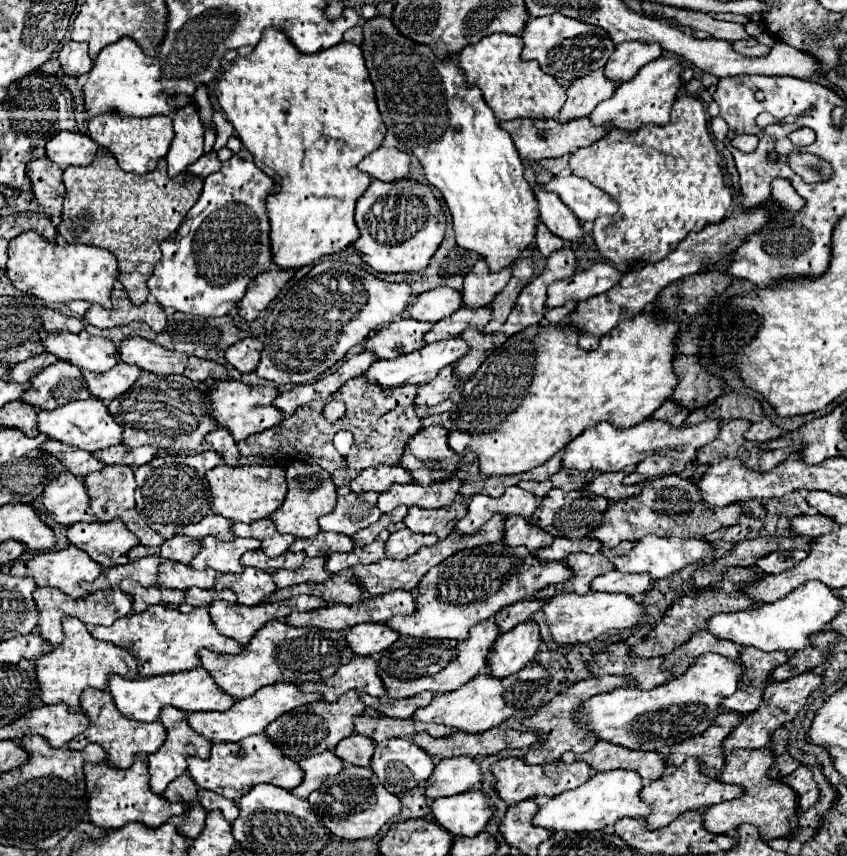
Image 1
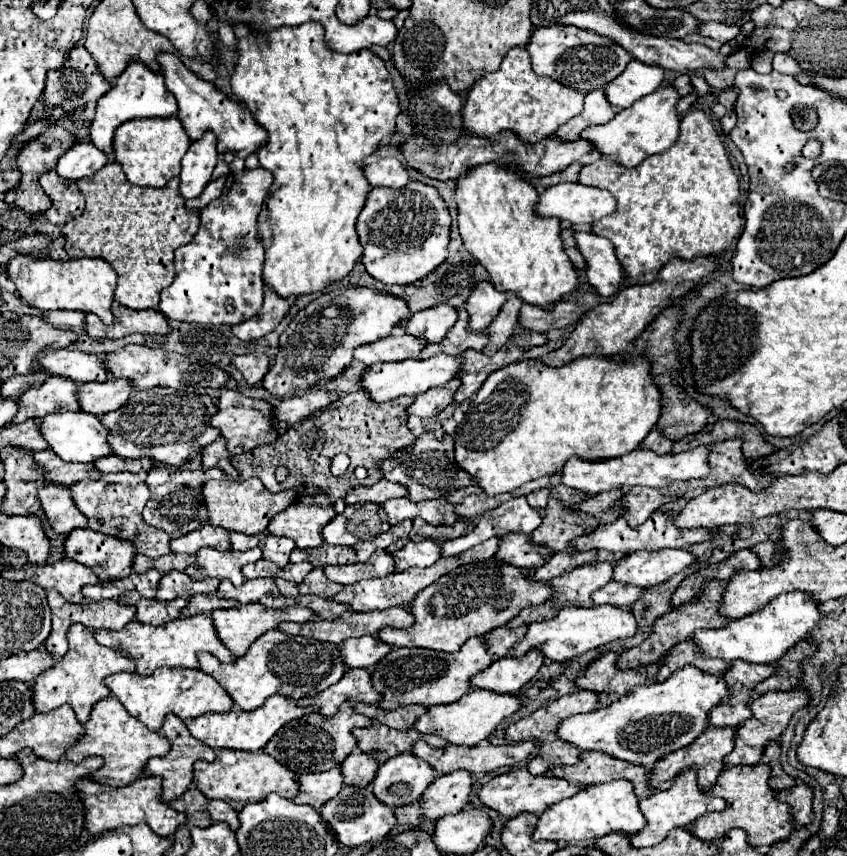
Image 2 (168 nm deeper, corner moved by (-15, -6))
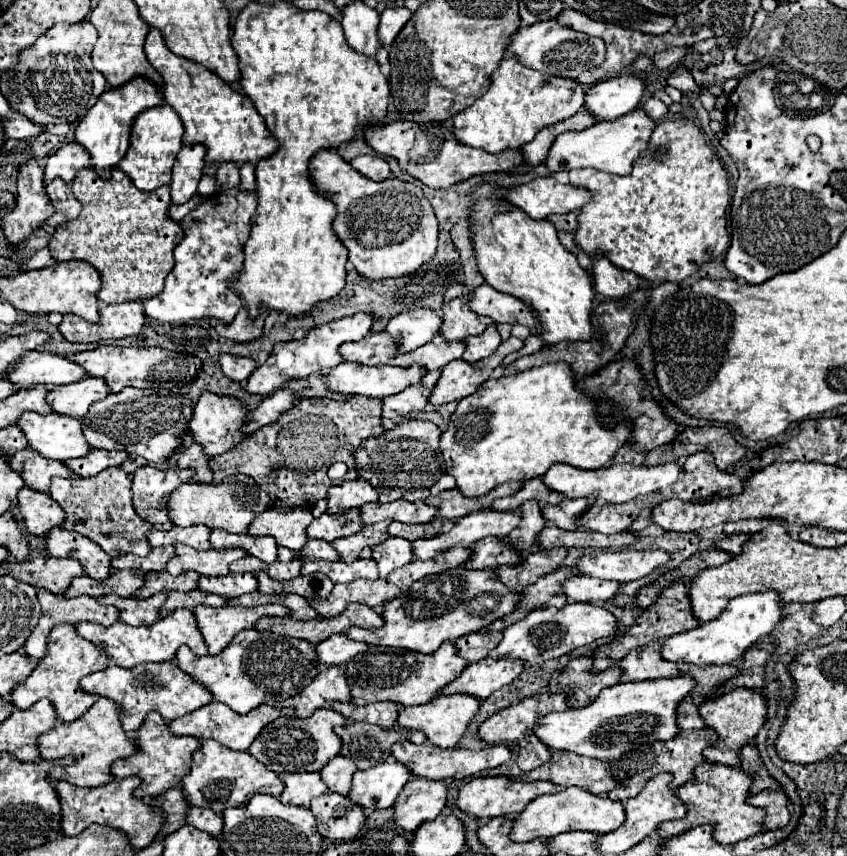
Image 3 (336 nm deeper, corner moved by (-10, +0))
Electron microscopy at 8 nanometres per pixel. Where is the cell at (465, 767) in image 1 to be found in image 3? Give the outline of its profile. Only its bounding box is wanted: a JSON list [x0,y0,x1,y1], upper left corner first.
[394,778,446,832]

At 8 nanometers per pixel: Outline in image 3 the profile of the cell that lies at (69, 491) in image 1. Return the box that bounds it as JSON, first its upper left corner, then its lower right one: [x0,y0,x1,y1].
[18,488,62,536]

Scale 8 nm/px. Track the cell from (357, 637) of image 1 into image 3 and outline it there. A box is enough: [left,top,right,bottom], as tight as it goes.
[314,634,368,666]

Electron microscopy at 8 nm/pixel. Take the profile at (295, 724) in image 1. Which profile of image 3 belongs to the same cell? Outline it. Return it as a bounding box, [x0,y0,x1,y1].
[248,708,348,774]

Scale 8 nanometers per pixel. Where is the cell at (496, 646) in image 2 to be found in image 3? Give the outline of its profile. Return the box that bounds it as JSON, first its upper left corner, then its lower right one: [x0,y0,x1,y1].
[454,632,502,662]

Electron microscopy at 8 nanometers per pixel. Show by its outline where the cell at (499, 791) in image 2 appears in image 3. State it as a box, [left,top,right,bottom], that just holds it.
[456,776,558,818]

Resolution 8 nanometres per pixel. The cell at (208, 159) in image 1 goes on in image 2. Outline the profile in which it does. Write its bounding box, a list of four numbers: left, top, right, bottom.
[185,176,227,208]

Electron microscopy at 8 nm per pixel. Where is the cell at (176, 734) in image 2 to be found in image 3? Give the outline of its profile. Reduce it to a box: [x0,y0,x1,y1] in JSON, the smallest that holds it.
[110,712,200,800]

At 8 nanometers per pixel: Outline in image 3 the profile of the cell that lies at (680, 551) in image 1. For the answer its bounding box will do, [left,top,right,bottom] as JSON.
[576,550,668,582]

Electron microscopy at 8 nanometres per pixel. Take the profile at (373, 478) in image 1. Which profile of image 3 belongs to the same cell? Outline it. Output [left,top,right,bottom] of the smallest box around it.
[326,478,378,514]

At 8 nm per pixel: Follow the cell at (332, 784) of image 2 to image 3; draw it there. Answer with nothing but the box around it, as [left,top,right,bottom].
[280,774,326,806]

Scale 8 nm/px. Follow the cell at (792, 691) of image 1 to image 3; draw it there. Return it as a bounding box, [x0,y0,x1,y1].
[698,688,766,766]

